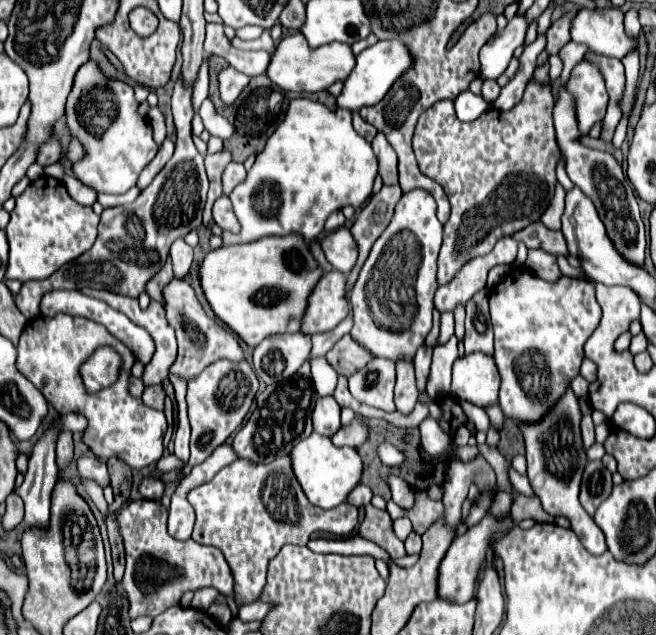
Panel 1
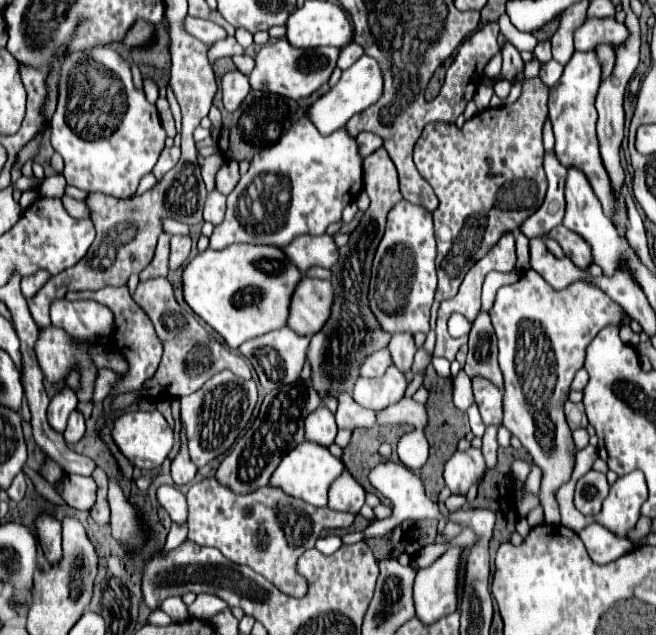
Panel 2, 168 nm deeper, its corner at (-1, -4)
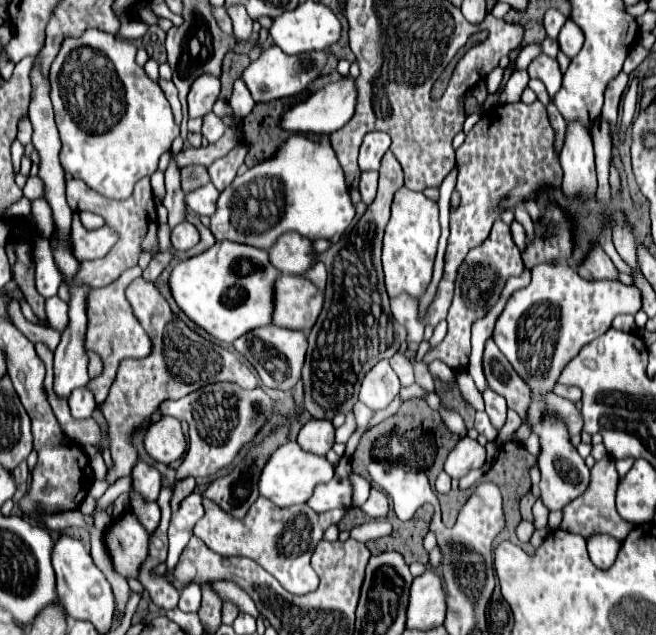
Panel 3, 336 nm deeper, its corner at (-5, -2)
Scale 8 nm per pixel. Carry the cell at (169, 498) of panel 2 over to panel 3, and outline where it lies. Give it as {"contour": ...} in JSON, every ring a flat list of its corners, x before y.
{"contour":[[193,491,191,497,187,497,179,511,173,513,171,517,171,525,169,525,169,555,167,555,167,571,173,571,173,567,179,561,181,551,185,549,185,545,189,543,191,535,193,535,193,527,195,523,205,515,203,509,203,497,201,493]]}

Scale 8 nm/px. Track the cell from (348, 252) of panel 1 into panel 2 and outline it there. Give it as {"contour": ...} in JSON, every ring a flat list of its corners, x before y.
{"contour":[[301,235,293,239,289,247,285,247,285,253,305,273,311,265,319,265,325,269,333,267,333,263,337,263,339,247,335,245,335,239,331,235]]}

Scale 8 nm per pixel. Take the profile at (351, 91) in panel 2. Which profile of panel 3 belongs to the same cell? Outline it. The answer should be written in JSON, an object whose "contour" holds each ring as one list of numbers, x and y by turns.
{"contour":[[345,77,337,83,329,83,329,85,321,87,319,91,315,91,305,101,291,107,281,117,281,129,289,131,289,133,317,133,317,135,333,133,333,131,341,129,353,117,355,101,357,101,357,91,355,91,355,79,353,77]]}

